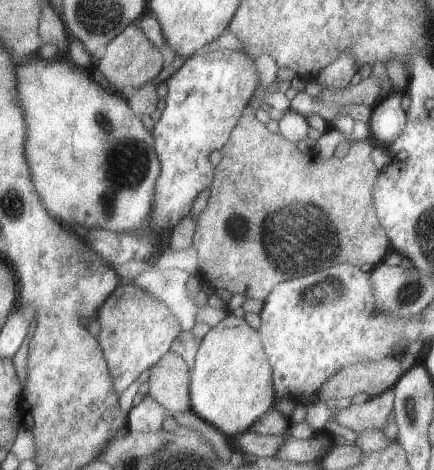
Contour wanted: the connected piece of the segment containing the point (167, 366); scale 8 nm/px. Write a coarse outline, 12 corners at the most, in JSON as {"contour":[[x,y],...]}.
{"contour":[[172,351],[151,369],[170,414],[193,410],[193,371]]}

